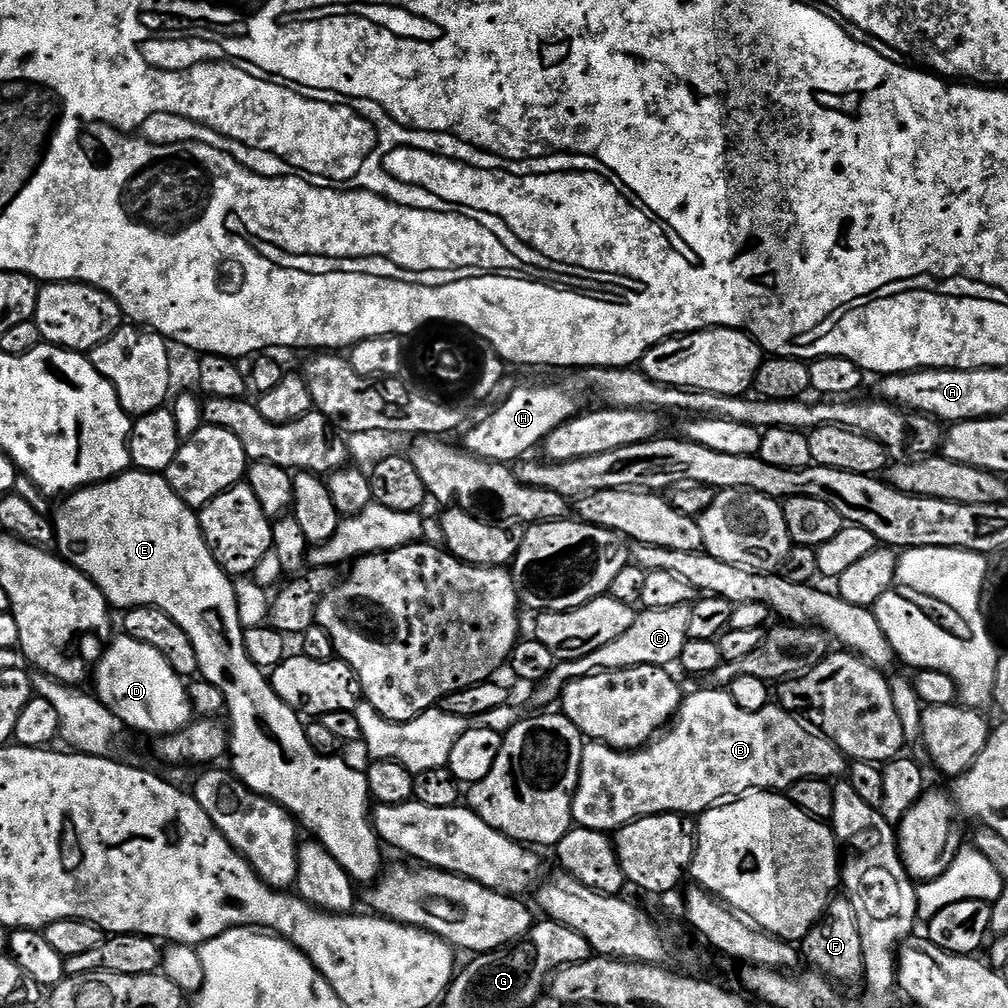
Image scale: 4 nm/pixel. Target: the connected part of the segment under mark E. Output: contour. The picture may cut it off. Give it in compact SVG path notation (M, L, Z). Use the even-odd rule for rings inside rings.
M129 470L123 472L120 476L113 476L111 480L103 480L101 484L92 484L88 488L79 488L78 491L71 493L67 497L68 500L60 508L60 513L57 514L56 520L54 516L54 536L58 541L60 540L60 548L58 552L63 559L68 563L79 568L88 577L97 584L102 590L102 594L108 599L109 605L113 609L124 608L123 610L131 610L134 608L160 608L166 614L170 614L170 618L174 618L174 622L178 622L178 626L182 626L182 630L186 630L186 634L190 638L190 642L194 642L194 650L198 654L198 662L200 663L199 675L203 679L209 680L214 686L218 686L218 690L222 690L224 695L224 702L226 705L226 716L232 719L230 723L230 757L232 756L231 771L241 780L251 792L262 794L266 798L270 798L275 804L280 804L287 812L292 813L293 817L301 825L304 824L313 832L315 839L320 842L326 841L326 846L334 854L337 862L344 867L353 881L360 882L360 880L375 881L381 875L382 867L380 868L380 848L382 849L382 841L379 836L368 832L360 824L355 824L351 820L352 815L356 815L358 819L369 819L370 808L368 812L368 804L370 805L370 793L368 790L368 773L356 768L351 768L344 760L339 760L336 756L319 756L316 753L316 748L312 745L312 740L308 737L308 732L304 729L301 713L297 712L295 708L289 706L272 688L271 679L266 675L265 669L261 668L259 664L253 662L252 657L249 656L246 650L246 642L244 641L244 634L246 629L240 624L238 618L238 602L236 601L236 586L233 577L229 576L227 572L221 568L216 560L216 555L213 554L212 549L209 548L208 543L204 541L204 532L200 528L200 517L193 509L188 507L184 499L176 493L169 485L167 479L159 472L142 472L139 470ZM312 812L321 812L328 820L340 820L333 828L327 828L320 820L315 820L312 817Z

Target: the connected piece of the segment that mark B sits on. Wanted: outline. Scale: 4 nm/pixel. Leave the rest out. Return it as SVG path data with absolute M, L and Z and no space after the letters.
M709 687L693 696L685 695L671 727L643 750L621 750L611 748L609 744L585 743L580 781L572 799L572 818L579 827L612 834L643 816L663 812L699 814L748 792L787 790L799 780L828 780L832 776L845 775L845 755L811 723L803 724L797 713L787 712L779 706L769 706L757 712L742 710L742 706L734 702L731 691Z

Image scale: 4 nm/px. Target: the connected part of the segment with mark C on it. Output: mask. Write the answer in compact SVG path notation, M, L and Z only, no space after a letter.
M670 606L669 608L650 608L637 611L634 626L622 634L622 638L614 638L614 642L606 642L602 650L594 650L594 654L586 654L577 660L562 660L557 663L545 680L535 685L536 700L544 706L552 706L559 701L566 685L572 680L588 676L592 672L609 672L619 668L633 668L634 666L672 666L677 663L682 654L682 646L686 646L688 631L690 630L690 607Z

